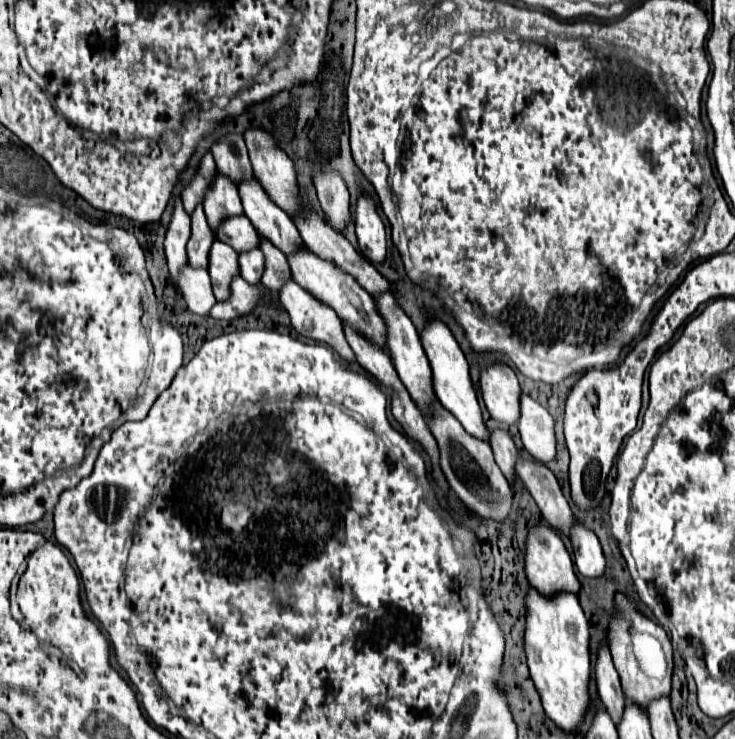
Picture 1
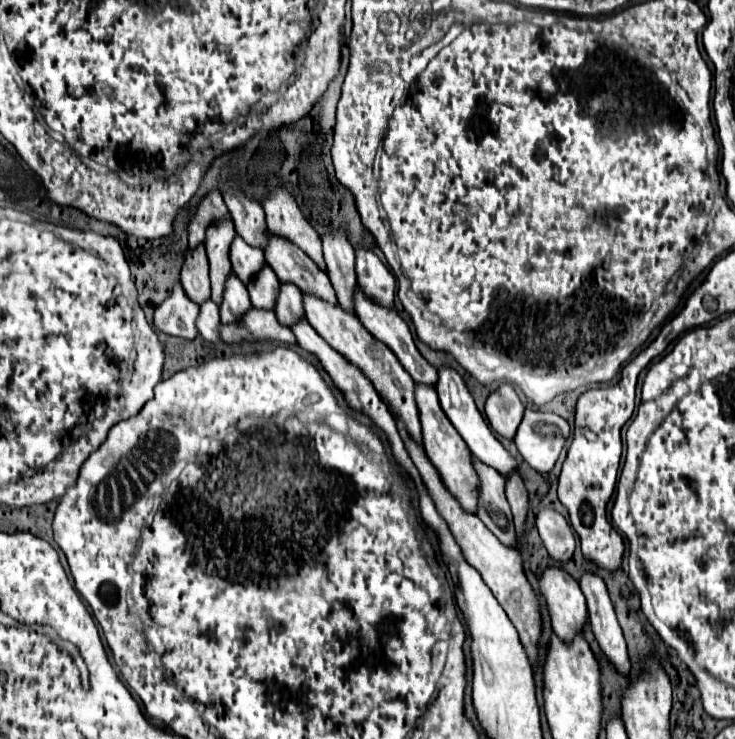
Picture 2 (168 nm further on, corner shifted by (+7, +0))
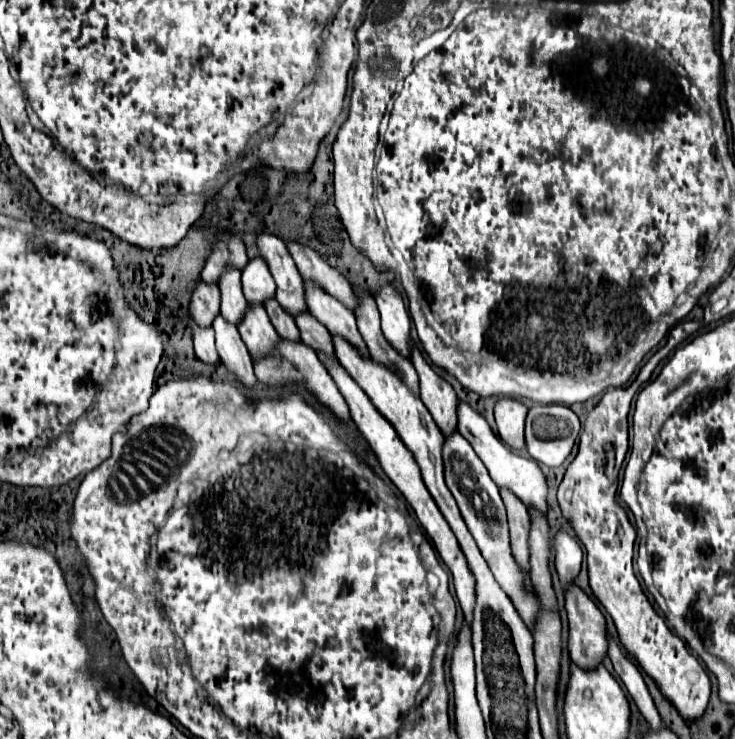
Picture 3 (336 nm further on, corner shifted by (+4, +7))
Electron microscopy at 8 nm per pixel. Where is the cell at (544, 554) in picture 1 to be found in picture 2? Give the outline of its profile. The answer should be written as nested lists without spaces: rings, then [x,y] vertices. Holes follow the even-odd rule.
[[[545,568],[539,576],[539,594],[545,598],[557,636],[567,640],[581,632],[587,618],[587,604],[575,578],[563,568]]]

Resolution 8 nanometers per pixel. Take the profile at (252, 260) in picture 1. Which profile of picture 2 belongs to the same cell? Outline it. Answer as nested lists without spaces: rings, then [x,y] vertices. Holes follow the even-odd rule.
[[[265,264],[249,282],[247,282],[247,292],[251,296],[253,306],[269,306],[273,310],[273,290],[277,290],[277,276]]]

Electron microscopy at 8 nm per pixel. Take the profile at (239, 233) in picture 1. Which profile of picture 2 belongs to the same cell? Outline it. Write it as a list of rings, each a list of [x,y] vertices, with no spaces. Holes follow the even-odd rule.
[[[239,234],[231,242],[229,260],[231,260],[233,270],[237,270],[237,274],[243,282],[245,282],[245,278],[251,278],[253,274],[257,274],[257,270],[261,270],[261,262],[265,262],[261,248],[249,246]]]

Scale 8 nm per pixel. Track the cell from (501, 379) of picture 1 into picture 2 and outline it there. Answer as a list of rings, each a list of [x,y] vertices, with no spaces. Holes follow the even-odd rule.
[[[503,382],[497,390],[493,390],[485,402],[485,414],[491,428],[509,440],[513,440],[517,432],[523,410],[525,406],[509,382]]]

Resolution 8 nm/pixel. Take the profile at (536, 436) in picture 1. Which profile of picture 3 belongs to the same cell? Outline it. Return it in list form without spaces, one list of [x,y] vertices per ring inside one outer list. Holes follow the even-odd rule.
[[[534,405],[526,417],[526,449],[530,457],[548,467],[560,467],[570,455],[580,433],[578,415],[564,405]]]

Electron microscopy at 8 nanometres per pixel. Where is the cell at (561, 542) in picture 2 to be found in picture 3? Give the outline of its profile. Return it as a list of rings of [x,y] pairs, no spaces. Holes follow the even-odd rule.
[[[558,531],[554,535],[554,555],[556,555],[556,571],[562,585],[574,583],[582,565],[582,549],[576,537]]]

